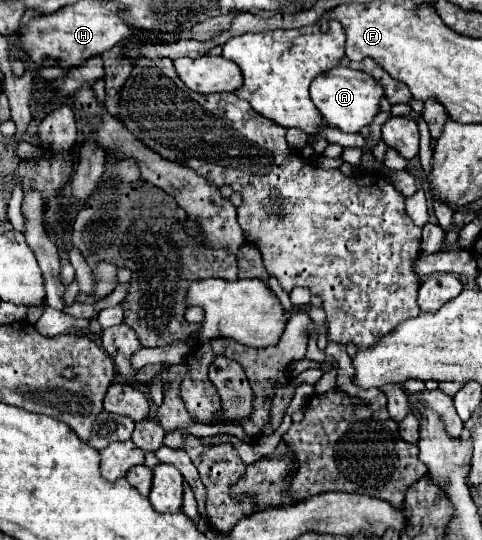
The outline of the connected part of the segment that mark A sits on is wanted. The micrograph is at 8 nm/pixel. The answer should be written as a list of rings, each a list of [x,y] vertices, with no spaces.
[[[338,65],[336,69],[322,73],[310,85],[310,97],[316,109],[326,119],[326,123],[346,133],[358,133],[360,129],[368,127],[372,119],[380,113],[380,101],[384,95],[386,95],[384,87],[376,83],[368,73],[352,71],[350,67],[344,65]]]

